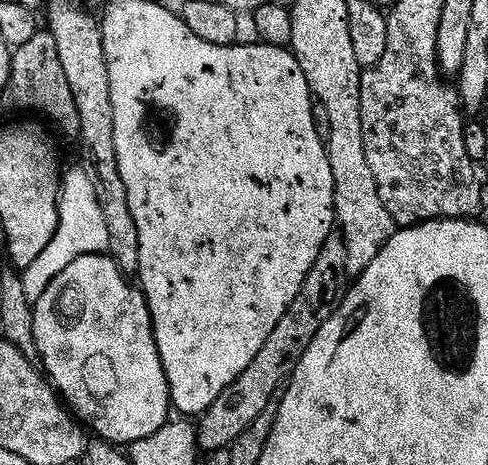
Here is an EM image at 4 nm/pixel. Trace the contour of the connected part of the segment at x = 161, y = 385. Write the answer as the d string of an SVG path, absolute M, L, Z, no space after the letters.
M108 254L75 258L75 262L71 262L71 266L67 266L67 270L63 270L63 274L59 274L59 278L55 278L55 282L51 282L51 286L47 286L47 290L43 290L43 298L36 300L33 305L35 342L38 346L40 363L47 373L48 379L63 397L64 403L78 417L89 416L89 420L93 420L89 428L100 439L109 441L110 444L116 446L128 446L139 442L139 438L151 438L151 434L155 434L155 430L159 430L164 424L168 424L171 419L169 383L155 342L151 310L148 302L145 301L144 292L136 283L129 284L129 280L130 277L121 271L121 268L113 261L112 256Z

